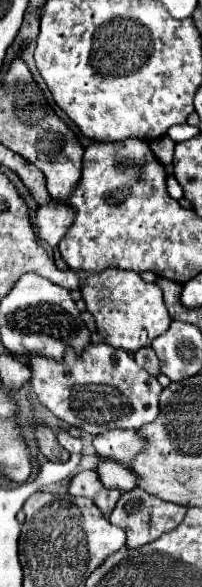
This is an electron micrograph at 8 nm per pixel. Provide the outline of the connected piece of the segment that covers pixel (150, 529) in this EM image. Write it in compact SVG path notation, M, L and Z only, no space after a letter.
M134 489L134 491L122 493L122 497L118 499L118 503L110 515L110 523L124 529L126 537L128 537L126 545L130 549L136 549L136 547L152 543L154 539L160 539L164 533L172 531L176 525L180 525L184 515L186 515L186 507L162 501L156 495L146 493L144 489Z

